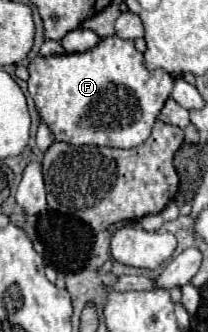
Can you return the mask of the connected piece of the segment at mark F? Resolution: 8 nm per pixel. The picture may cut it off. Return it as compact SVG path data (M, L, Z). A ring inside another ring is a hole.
M110 35L84 53L34 57L28 91L40 117L54 131L56 141L70 145L106 145L132 149L142 145L174 89L174 79L164 69L148 69L134 41Z

